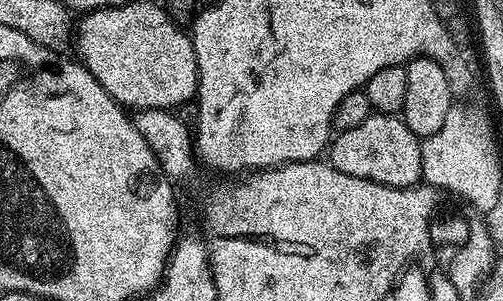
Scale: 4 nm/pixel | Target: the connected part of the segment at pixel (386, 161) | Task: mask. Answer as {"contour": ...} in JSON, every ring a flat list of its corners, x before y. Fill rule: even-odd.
{"contour":[[373,115,365,119,365,123,357,123,357,127,342,130,330,142,329,164,337,171,357,179,407,189,410,185,420,184,423,176,422,154,420,138,398,116]]}

